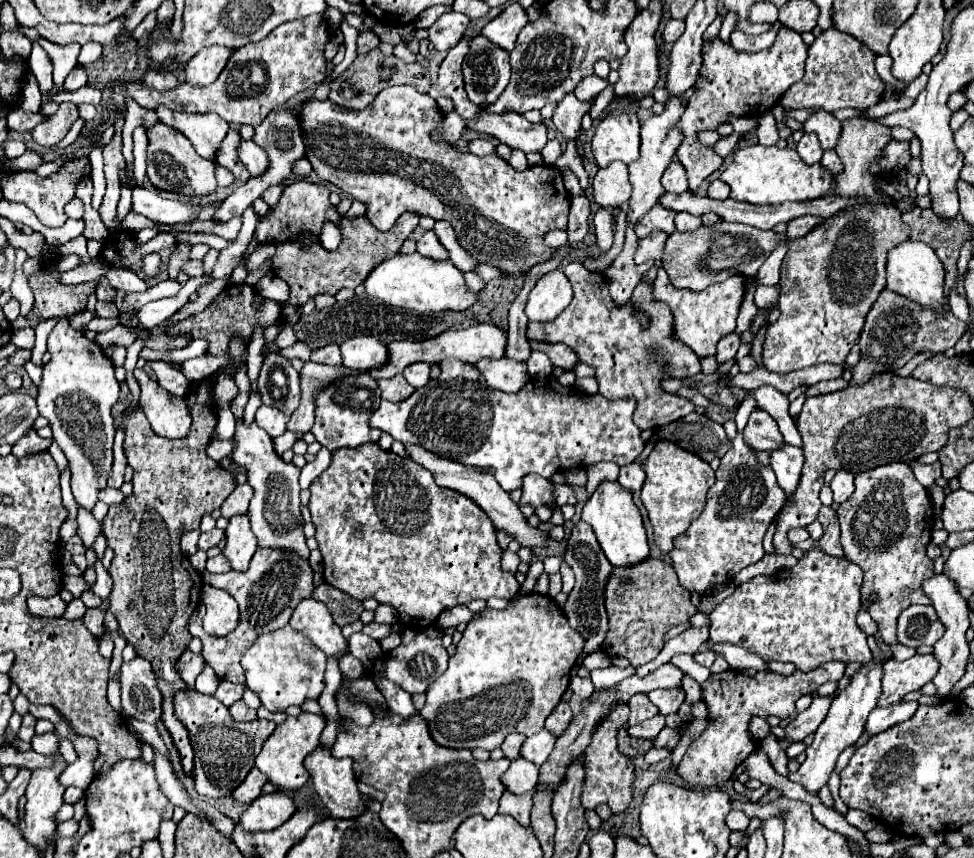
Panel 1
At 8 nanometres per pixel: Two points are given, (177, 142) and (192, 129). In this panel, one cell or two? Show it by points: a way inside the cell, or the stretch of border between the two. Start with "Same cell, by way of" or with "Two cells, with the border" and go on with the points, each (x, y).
Two cells, with the border (160, 122), (175, 128), (178, 132), (182, 132), (196, 149), (197, 155), (202, 156), (206, 160), (211, 160), (213, 165), (216, 166)

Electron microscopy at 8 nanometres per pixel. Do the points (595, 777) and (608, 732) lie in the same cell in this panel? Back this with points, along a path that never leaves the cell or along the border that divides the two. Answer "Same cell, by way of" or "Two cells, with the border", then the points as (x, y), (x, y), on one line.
Same cell, by way of (594, 772)

